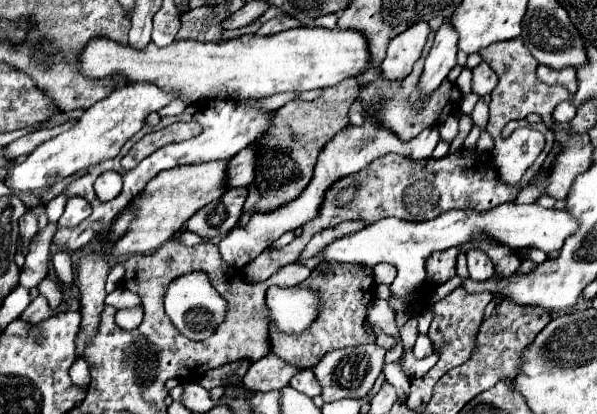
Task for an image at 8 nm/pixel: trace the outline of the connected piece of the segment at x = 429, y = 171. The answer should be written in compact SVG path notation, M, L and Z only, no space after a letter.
M542 123L531 125L538 132L542 132L545 136L545 147L540 154L540 158L526 170L526 174L522 176L522 182L516 186L508 186L502 182L502 178L498 176L498 170L494 166L494 158L490 152L482 152L478 148L460 148L456 152L446 154L444 158L436 160L436 158L424 158L424 160L412 160L400 154L384 154L380 158L376 158L374 162L370 162L366 168L362 168L352 180L360 182L360 192L358 192L358 200L354 200L354 204L348 206L336 206L334 204L334 196L338 194L338 188L348 184L348 178L340 178L336 180L324 194L322 200L322 208L318 210L318 216L312 218L304 228L302 236L298 236L294 242L290 242L288 246L280 248L278 252L264 252L260 254L254 262L250 262L244 268L244 278L252 284L256 282L264 282L268 280L268 276L272 276L278 268L296 262L296 258L300 256L302 248L308 244L308 240L328 228L334 226L338 222L344 220L354 220L354 218L362 218L368 224L378 222L382 218L400 218L400 220L412 220L412 222L420 222L420 220L432 220L436 216L440 216L442 212L448 210L476 210L476 212L486 212L492 210L498 204L504 202L512 202L514 196L518 196L518 192L522 190L522 184L526 184L524 180L530 180L530 176L534 176L534 172L542 166L542 160L546 158L546 152L550 152L550 146L554 143L554 132Z

